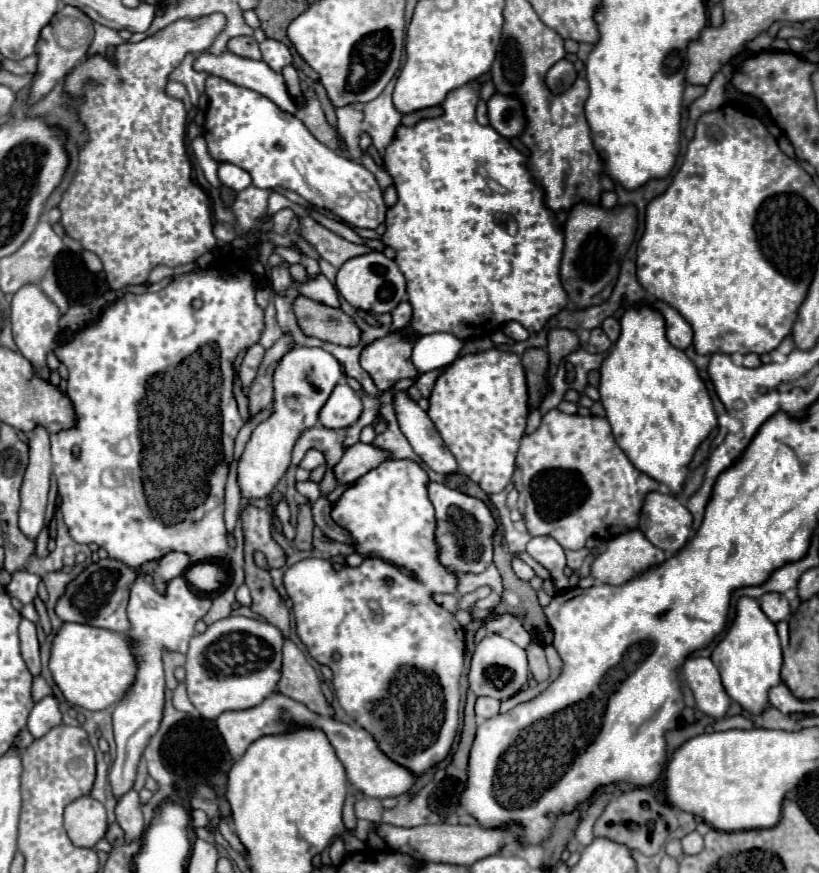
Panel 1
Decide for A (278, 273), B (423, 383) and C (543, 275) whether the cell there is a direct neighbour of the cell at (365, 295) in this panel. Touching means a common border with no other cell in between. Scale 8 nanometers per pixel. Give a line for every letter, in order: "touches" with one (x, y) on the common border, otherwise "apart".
A: apart
B: apart
C: touches (403, 277)

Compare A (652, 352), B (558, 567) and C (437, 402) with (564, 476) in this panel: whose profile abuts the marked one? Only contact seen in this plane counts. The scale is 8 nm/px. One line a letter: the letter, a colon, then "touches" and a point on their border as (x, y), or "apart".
A: touches (627, 456)
B: touches (553, 539)
C: touches (515, 458)

